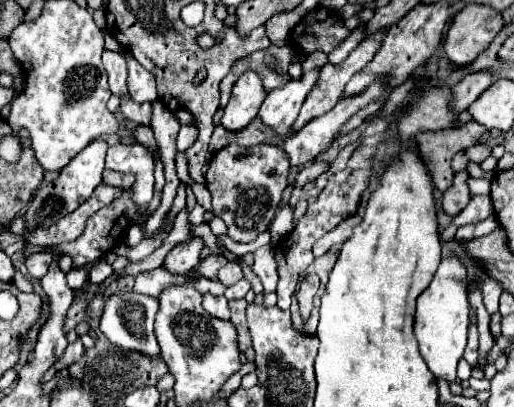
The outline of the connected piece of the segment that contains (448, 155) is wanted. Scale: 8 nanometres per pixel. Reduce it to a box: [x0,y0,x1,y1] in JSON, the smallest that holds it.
[415,121,487,191]

